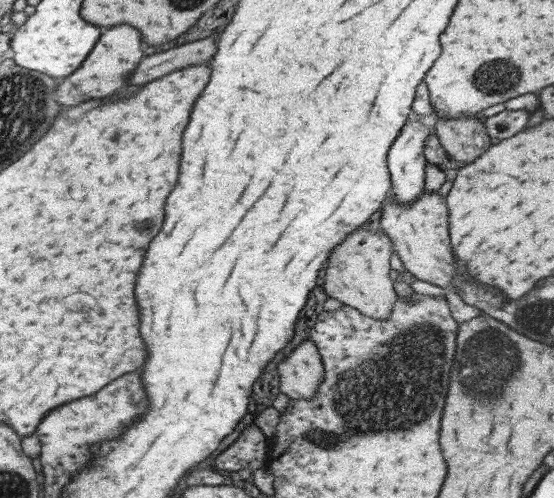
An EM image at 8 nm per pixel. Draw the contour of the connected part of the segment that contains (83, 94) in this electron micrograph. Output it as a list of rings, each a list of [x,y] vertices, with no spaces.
[[[116,25],[112,29],[106,29],[100,35],[98,43],[94,45],[94,51],[90,51],[90,55],[84,59],[82,67],[62,79],[54,92],[56,101],[60,105],[78,105],[86,99],[98,99],[98,97],[112,95],[118,87],[126,85],[127,77],[133,74],[132,71],[144,57],[144,41],[138,29],[130,25]]]

